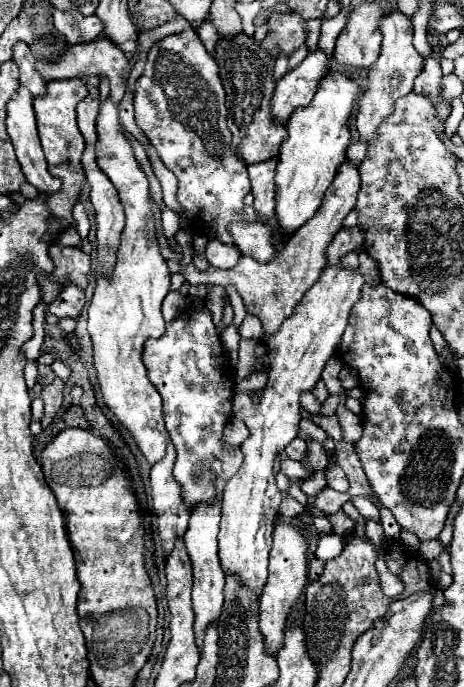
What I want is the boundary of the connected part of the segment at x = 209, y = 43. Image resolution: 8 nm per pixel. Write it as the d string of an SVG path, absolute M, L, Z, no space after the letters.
M204 23L204 25L200 27L200 31L198 31L198 37L200 37L202 45L206 47L206 51L208 51L210 55L214 55L214 47L216 47L216 43L218 43L218 35L216 35L212 23Z

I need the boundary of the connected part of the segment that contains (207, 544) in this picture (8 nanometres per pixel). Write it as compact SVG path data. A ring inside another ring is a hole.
M216 501L214 505L206 505L200 503L200 507L194 507L192 517L190 517L190 525L188 531L184 535L184 543L188 549L188 555L192 559L192 567L194 567L194 587L192 587L192 605L194 605L194 613L196 613L196 621L194 621L194 633L196 633L196 645L198 649L202 649L202 641L204 641L204 631L208 629L208 625L216 623L222 611L222 603L224 603L224 571L220 567L220 559L218 559L218 525L220 525L220 501Z

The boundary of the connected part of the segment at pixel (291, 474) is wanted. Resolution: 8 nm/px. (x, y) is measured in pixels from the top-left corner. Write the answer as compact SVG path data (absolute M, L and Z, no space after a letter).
M289 458L281 462L280 470L290 479L297 478L300 480L306 480L311 475L300 462Z

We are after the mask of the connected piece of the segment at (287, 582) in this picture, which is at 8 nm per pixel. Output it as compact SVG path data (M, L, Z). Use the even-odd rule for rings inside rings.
M284 517L280 519L284 523L280 523L274 531L274 545L270 551L270 567L268 567L270 575L260 597L260 631L264 637L264 645L268 647L266 651L272 655L276 655L276 651L282 647L288 617L296 601L300 599L304 587L308 585L308 557L306 557L308 543L300 531L296 531L292 525L286 523Z

